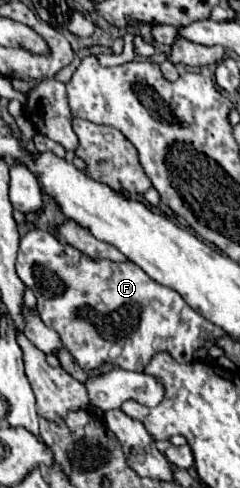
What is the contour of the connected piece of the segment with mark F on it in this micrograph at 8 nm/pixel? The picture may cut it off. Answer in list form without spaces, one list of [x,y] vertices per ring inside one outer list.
[[[34,229],[20,239],[16,271],[22,283],[34,291],[44,325],[58,333],[62,345],[74,355],[84,371],[92,371],[102,363],[116,363],[126,371],[142,371],[160,351],[168,351],[178,363],[190,363],[194,351],[200,349],[208,339],[224,335],[222,329],[188,307],[174,289],[156,283],[132,261],[94,261],[72,245],[62,245],[46,231]]]

